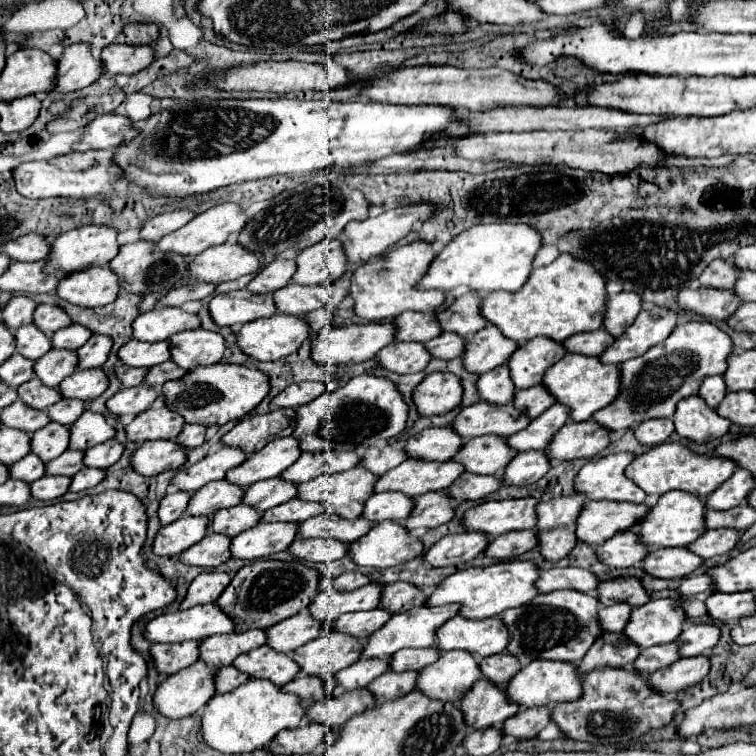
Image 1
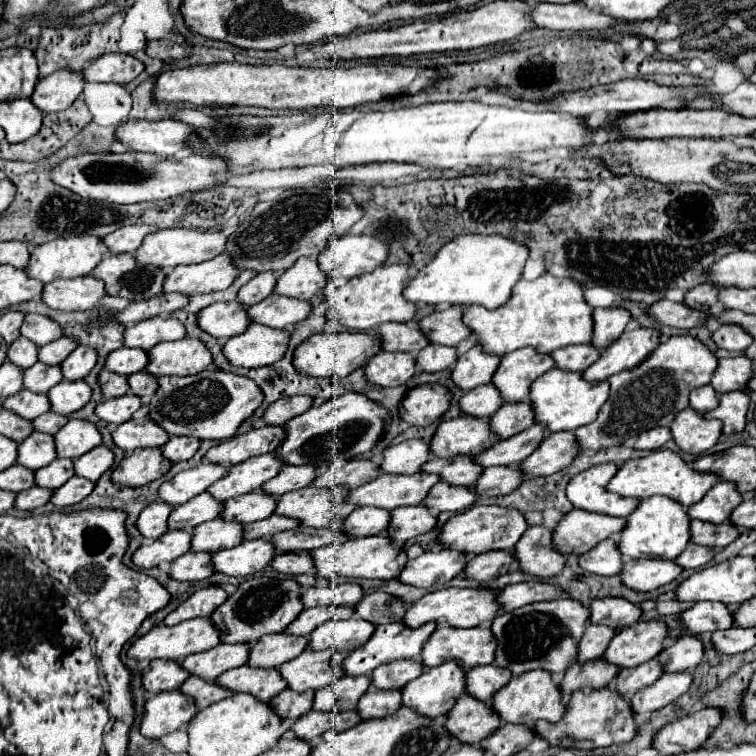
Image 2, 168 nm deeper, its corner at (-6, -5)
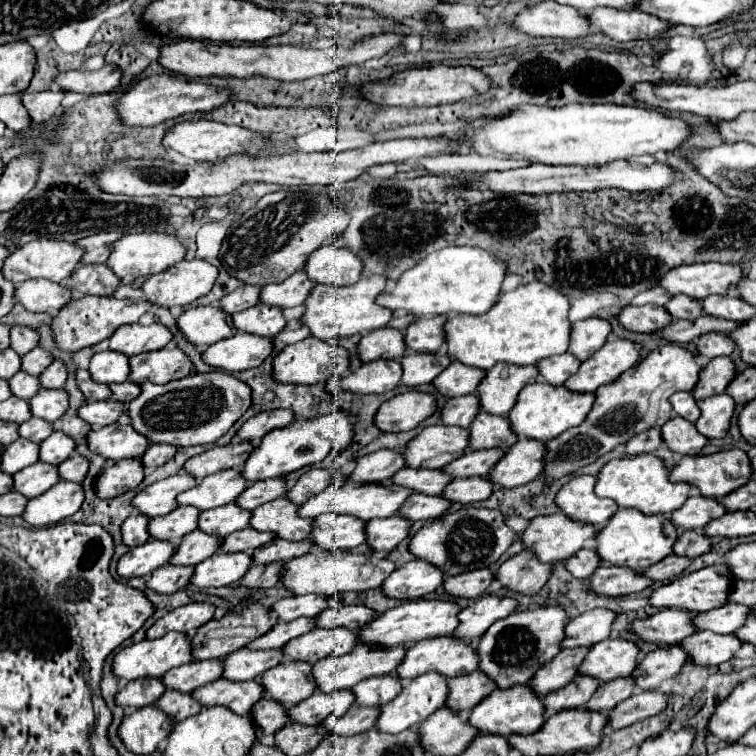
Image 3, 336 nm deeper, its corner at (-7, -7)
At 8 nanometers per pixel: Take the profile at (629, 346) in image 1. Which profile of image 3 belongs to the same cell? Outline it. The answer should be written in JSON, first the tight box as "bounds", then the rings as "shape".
{"bounds":[564,338,642,392],"shape":[[[618,338],[614,342],[606,342],[598,352],[594,352],[586,362],[582,362],[580,370],[564,382],[568,390],[574,392],[596,392],[602,384],[616,380],[622,372],[638,364],[642,358],[642,346]]]}

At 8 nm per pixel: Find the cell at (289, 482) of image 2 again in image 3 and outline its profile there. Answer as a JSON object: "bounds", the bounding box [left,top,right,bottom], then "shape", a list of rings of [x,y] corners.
{"bounds":[236,478,288,510],"shape":[[[270,478],[270,480],[258,480],[254,484],[250,484],[242,496],[238,496],[236,504],[246,508],[246,510],[254,510],[274,498],[280,498],[286,494],[286,488],[288,488],[288,482],[286,478]]]}

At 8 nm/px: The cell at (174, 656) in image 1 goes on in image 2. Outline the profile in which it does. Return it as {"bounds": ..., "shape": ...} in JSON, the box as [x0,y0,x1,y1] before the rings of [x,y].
{"bounds":[141,662,189,694],"shape":[[[151,662],[147,670],[141,670],[141,684],[147,692],[153,694],[177,690],[177,686],[185,682],[185,678],[189,678],[189,674],[185,674],[185,670],[177,666],[177,662]]]}

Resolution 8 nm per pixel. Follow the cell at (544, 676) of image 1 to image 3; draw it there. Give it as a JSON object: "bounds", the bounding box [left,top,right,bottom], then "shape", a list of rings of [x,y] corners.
{"bounds":[468,684,546,736],"shape":[[[516,684],[510,688],[496,688],[490,696],[486,696],[470,714],[468,722],[472,726],[476,726],[480,732],[488,732],[488,734],[500,734],[500,736],[508,736],[510,732],[518,732],[518,734],[532,734],[538,732],[538,728],[542,728],[542,724],[546,722],[544,718],[544,704],[542,704],[542,696],[538,696],[530,684]]]}

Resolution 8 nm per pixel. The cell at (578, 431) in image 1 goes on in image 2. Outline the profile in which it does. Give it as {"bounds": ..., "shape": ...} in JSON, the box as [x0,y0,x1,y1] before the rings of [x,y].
{"bounds":[519,432,579,478],"shape":[[[571,432],[561,434],[549,434],[543,438],[543,442],[535,448],[531,456],[527,456],[519,468],[525,476],[537,478],[537,476],[551,476],[557,470],[563,470],[573,462],[573,458],[579,454],[577,442],[573,442]]]}

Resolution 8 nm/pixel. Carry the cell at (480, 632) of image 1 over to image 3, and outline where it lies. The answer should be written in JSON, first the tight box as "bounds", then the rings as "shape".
{"bounds":[396,636,478,680],"shape":[[[454,636],[426,638],[410,646],[396,674],[404,680],[412,680],[430,670],[448,678],[474,672],[478,670],[478,650],[470,644],[462,644],[462,640],[454,640]]]}

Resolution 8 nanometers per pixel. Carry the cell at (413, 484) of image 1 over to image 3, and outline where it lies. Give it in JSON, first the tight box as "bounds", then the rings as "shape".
{"bounds":[298,482,412,522],"shape":[[[346,482],[342,486],[328,486],[324,492],[310,498],[306,504],[300,506],[298,514],[308,516],[308,518],[316,518],[326,512],[352,514],[352,516],[358,516],[368,522],[372,518],[388,518],[388,516],[398,514],[410,494],[412,494],[410,490],[398,488],[396,484],[350,484],[350,482]]]}

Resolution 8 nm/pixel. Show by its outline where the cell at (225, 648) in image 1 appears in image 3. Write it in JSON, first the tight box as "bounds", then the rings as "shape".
{"bounds":[162,660,222,692],"shape":[[[194,660],[190,664],[172,668],[162,676],[162,682],[170,690],[194,692],[208,682],[214,682],[222,676],[222,660]]]}

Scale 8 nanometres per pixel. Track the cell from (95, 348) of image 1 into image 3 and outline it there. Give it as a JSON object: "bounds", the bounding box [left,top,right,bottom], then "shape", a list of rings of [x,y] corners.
{"bounds":[40,360,68,388],"shape":[[[54,360],[46,372],[40,374],[40,384],[42,388],[64,388],[68,378],[68,368],[62,360]]]}

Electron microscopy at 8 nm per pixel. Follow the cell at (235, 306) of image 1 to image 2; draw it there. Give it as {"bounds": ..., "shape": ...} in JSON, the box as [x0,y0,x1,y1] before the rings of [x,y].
{"bounds":[197,302,249,340],"shape":[[[215,302],[199,310],[197,326],[217,340],[227,340],[233,334],[245,332],[249,318],[239,302]]]}

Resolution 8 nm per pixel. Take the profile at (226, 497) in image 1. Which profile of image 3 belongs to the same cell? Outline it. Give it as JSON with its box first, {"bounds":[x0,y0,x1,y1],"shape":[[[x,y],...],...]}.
{"bounds":[148,506,200,544],"shape":[[[178,506],[170,514],[150,520],[148,524],[150,536],[158,540],[170,540],[176,544],[182,536],[186,536],[186,532],[192,532],[198,528],[198,516],[200,516],[198,508]]]}

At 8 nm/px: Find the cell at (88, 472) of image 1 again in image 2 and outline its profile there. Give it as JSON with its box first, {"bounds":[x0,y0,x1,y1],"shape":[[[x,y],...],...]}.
{"bounds":[51,478,93,508],"shape":[[[69,478],[61,488],[55,488],[53,490],[53,496],[51,496],[51,504],[55,504],[57,508],[65,508],[65,506],[73,506],[73,504],[79,504],[85,496],[89,496],[93,490],[93,482],[85,480],[85,478]]]}

